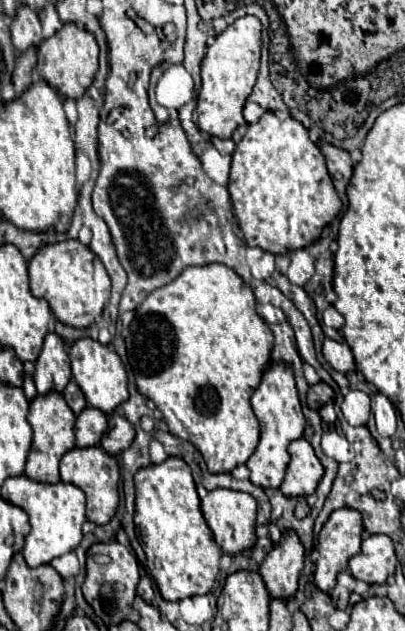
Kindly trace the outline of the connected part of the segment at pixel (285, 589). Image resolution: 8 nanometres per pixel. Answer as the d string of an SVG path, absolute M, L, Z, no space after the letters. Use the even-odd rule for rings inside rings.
M294 531L284 533L280 545L266 555L260 565L260 575L270 597L290 601L298 591L298 577L304 567L304 547Z

